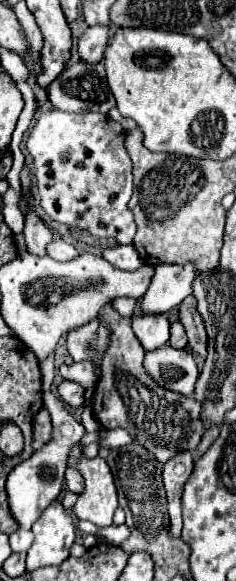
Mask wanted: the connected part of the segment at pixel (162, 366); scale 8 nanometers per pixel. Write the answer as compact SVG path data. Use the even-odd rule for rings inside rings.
M164 345L156 351L146 353L144 367L148 375L158 381L158 385L182 395L194 393L198 365L188 349L174 349L170 345Z

